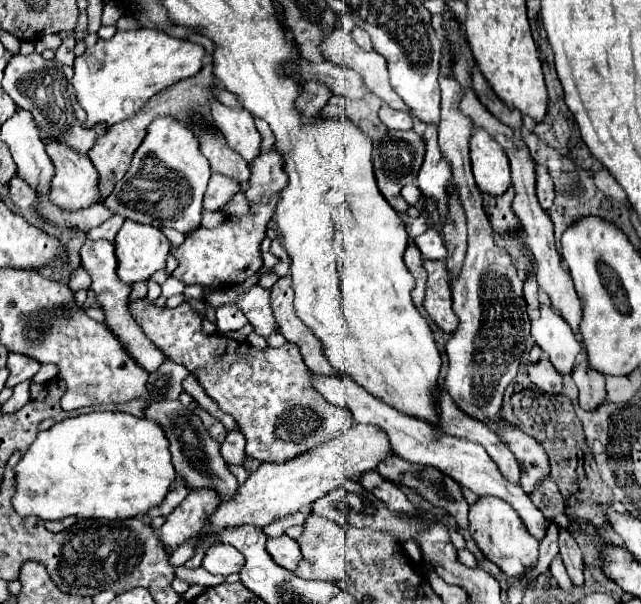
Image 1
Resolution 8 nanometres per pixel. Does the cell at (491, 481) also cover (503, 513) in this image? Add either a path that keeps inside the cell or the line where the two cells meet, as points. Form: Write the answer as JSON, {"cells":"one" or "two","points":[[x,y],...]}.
{"cells":"two","points":[[479,495],[495,495],[508,501],[522,518],[526,529],[539,540]]}

